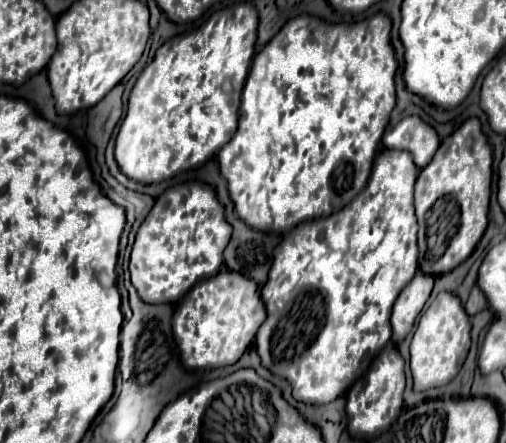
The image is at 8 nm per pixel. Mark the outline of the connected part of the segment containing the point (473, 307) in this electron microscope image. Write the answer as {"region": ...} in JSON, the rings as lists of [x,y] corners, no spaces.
{"region":[[[474,285],[472,289],[470,289],[470,295],[468,295],[468,301],[466,301],[466,311],[468,311],[468,315],[474,315],[474,313],[478,313],[480,309],[484,309],[488,303],[486,303],[486,297],[484,297],[484,293],[480,291],[480,287],[478,285]]]}

